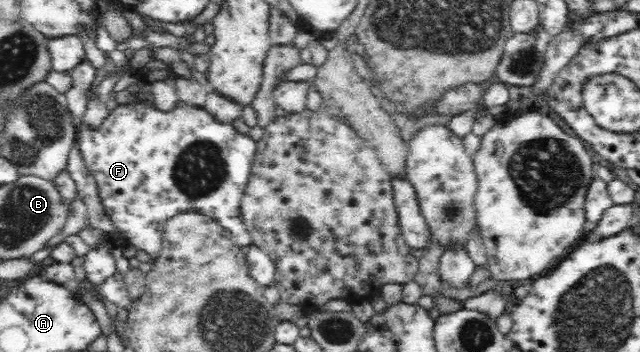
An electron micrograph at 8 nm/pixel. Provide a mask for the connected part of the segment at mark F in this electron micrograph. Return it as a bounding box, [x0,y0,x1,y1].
[76,101,257,259]

